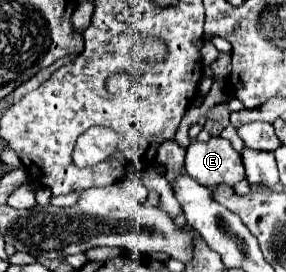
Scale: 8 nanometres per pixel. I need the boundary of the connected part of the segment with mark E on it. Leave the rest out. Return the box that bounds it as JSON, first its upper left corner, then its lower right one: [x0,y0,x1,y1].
[184,135,244,187]

